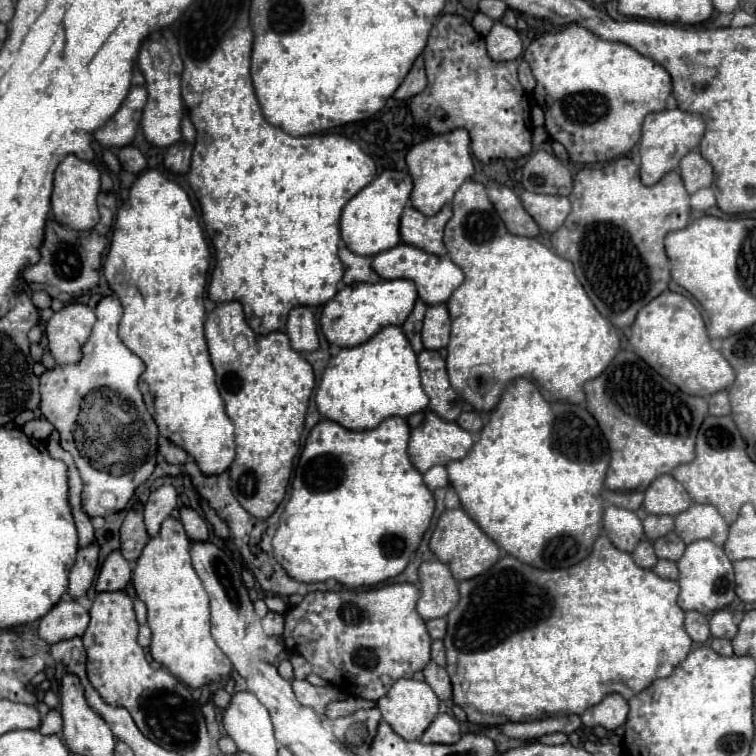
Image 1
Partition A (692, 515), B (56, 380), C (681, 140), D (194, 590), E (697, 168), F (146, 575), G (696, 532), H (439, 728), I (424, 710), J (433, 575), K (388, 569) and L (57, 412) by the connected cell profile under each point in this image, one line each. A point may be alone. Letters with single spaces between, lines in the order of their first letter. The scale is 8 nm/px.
A G
B L
C
D F
E
H
I
J
K

